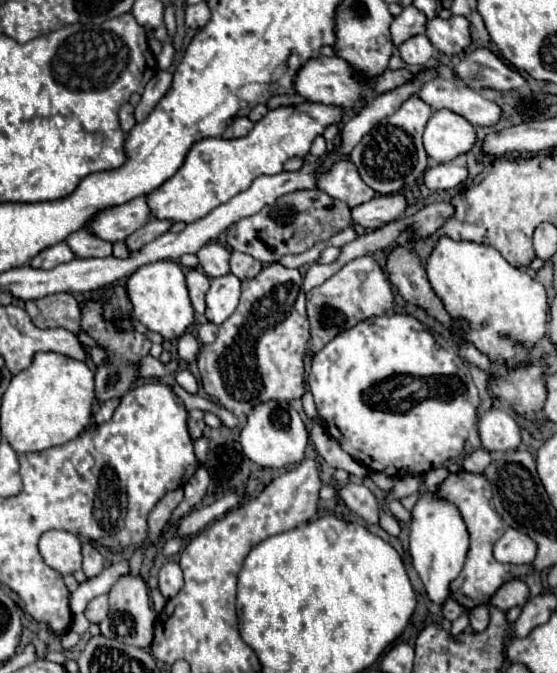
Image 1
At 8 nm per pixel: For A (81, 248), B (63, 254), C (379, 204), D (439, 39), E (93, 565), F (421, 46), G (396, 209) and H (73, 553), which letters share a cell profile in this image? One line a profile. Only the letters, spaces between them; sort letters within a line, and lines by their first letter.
A
B
C G
D
E
F
H

